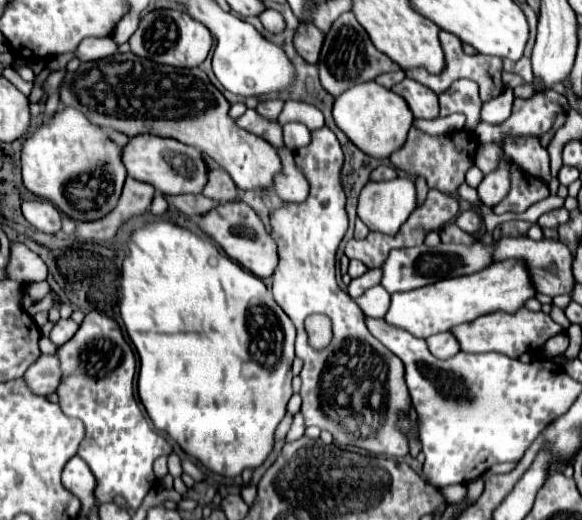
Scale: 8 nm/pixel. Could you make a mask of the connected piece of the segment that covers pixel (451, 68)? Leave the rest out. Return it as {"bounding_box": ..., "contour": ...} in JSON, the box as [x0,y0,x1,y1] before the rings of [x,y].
{"bounding_box":[407,31,505,99],"contour":[[[441,31],[439,33],[439,39],[441,39],[441,47],[445,51],[445,73],[441,73],[441,77],[433,77],[429,73],[423,73],[423,69],[413,69],[413,73],[407,73],[407,77],[419,81],[421,85],[429,87],[433,93],[443,93],[451,87],[453,81],[457,79],[471,79],[479,85],[479,95],[481,99],[493,99],[493,97],[499,96],[504,90],[505,86],[502,82],[501,73],[503,70],[503,60],[498,57],[481,57],[481,55],[467,55],[463,53],[461,49],[461,41],[459,37],[453,37],[453,33],[447,33],[447,31]]]}

